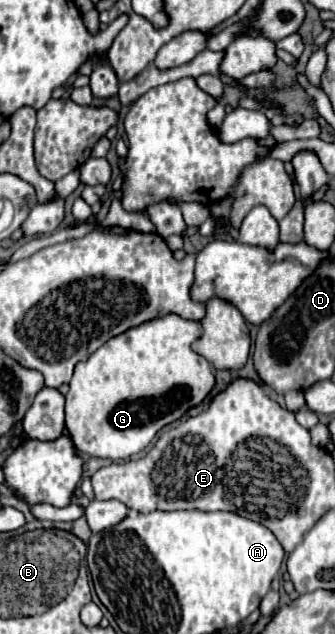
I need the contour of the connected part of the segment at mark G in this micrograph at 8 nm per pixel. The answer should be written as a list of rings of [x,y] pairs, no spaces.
[[[165,315],[109,339],[89,355],[87,361],[77,363],[69,393],[65,395],[65,425],[77,449],[89,457],[111,461],[129,459],[131,455],[141,453],[165,425],[179,421],[189,409],[201,405],[215,387],[215,373],[209,361],[191,347],[199,335],[199,323],[177,315]]]

